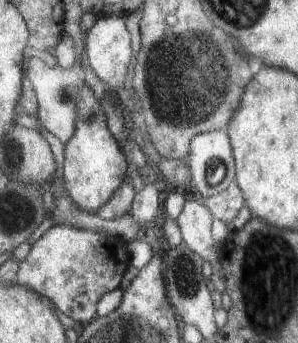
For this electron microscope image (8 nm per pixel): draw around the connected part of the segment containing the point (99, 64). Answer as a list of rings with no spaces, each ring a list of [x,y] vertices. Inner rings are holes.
[[[100,17],[85,34],[84,48],[91,68],[107,87],[125,80],[131,62],[131,40],[123,17]]]

